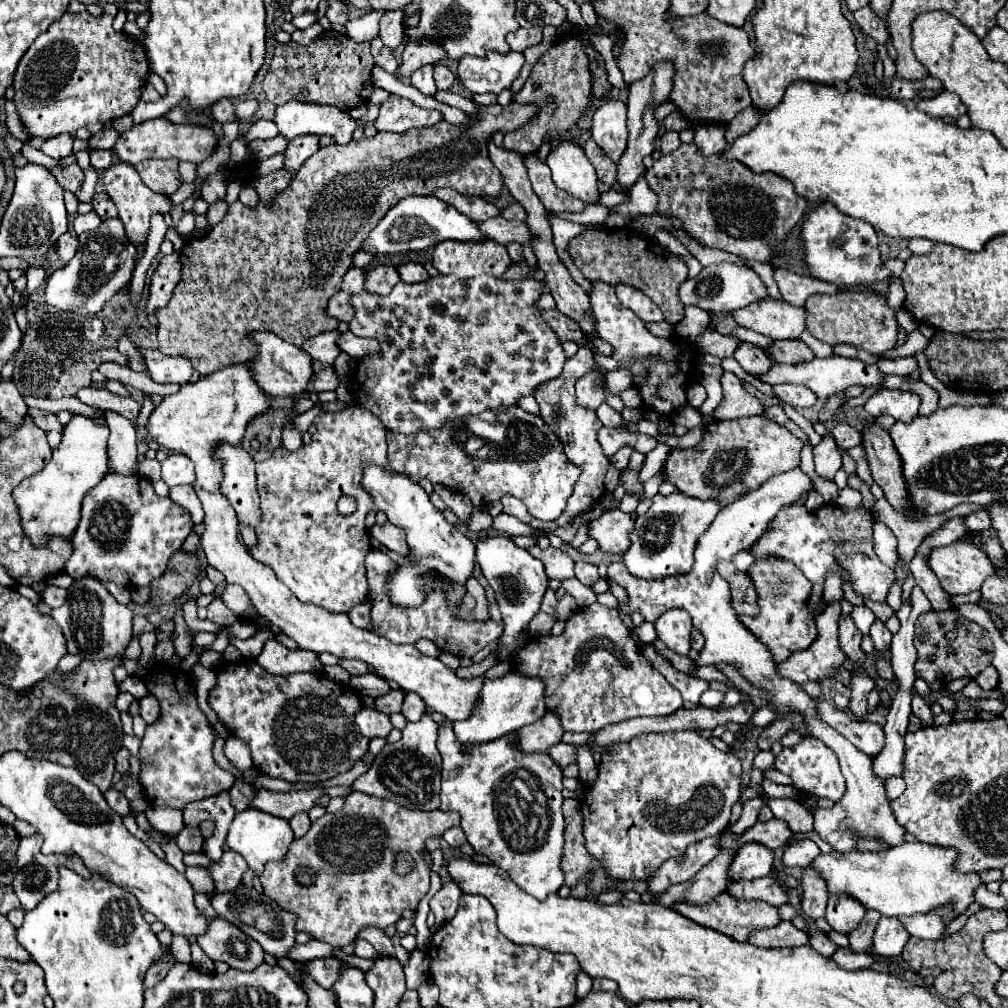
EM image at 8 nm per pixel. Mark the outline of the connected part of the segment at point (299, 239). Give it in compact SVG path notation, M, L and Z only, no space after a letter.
M512 101L508 107L478 107L478 117L472 119L470 127L456 127L444 121L434 127L410 129L402 135L376 133L370 139L362 137L346 145L322 147L302 163L294 183L274 199L272 207L258 203L258 207L250 209L242 207L240 201L232 203L224 219L208 235L186 241L180 253L182 279L168 305L156 313L160 351L182 355L192 363L194 371L210 375L222 367L250 361L256 355L256 347L250 341L250 333L254 331L272 331L296 347L314 335L334 331L338 321L326 315L326 303L338 293L342 275L352 267L352 255L360 249L370 229L376 227L378 219L400 199L408 195L432 195L438 187L450 187L462 195L496 197L504 183L488 157L488 139L496 131L516 131L536 115L536 105Z

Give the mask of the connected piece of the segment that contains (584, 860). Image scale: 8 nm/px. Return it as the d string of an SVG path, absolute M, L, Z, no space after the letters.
M564 799L562 813L564 813L566 829L564 829L564 853L562 853L560 867L564 871L566 885L574 887L580 877L584 877L586 873L594 873L594 867L600 865L584 847L582 815L578 807L578 799Z

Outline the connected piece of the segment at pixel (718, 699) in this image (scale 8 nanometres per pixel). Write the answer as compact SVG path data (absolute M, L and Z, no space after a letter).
M714 689L704 691L702 699L700 699L700 703L706 705L706 707L718 707L722 701L724 701L724 693L722 691L714 691Z

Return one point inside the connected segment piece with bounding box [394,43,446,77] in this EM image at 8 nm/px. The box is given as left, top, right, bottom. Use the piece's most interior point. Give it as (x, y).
(416, 55)

